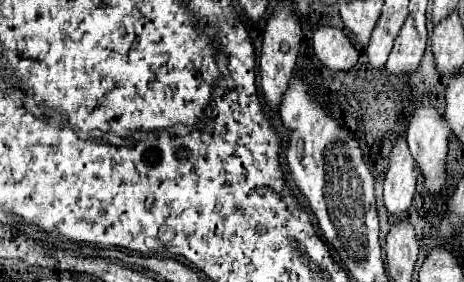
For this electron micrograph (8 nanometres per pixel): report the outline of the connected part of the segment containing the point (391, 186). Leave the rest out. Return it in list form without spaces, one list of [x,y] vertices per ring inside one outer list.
[[[401,138],[391,150],[391,168],[385,176],[383,200],[385,208],[393,218],[403,218],[413,202],[417,182],[417,170],[413,156],[409,154],[407,142]]]

